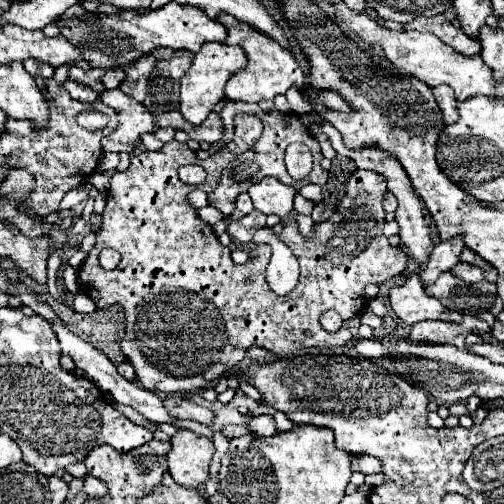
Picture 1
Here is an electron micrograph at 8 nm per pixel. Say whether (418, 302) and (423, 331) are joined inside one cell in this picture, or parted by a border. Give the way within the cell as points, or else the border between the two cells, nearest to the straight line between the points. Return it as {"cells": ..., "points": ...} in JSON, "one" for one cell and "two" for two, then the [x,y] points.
{"cells":"two","points":[[412,325],[417,324],[421,321],[430,320],[445,320],[448,322],[460,323],[462,316]]}

